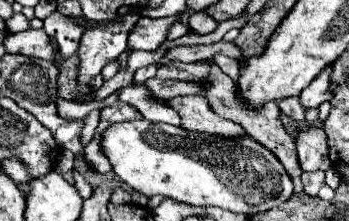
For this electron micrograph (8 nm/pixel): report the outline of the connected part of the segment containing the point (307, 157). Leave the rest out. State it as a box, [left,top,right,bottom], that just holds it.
[293,127,329,171]

